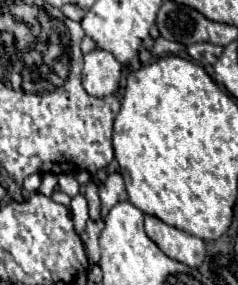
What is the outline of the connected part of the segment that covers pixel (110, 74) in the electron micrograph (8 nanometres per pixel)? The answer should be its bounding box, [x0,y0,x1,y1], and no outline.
[82,50,122,98]

